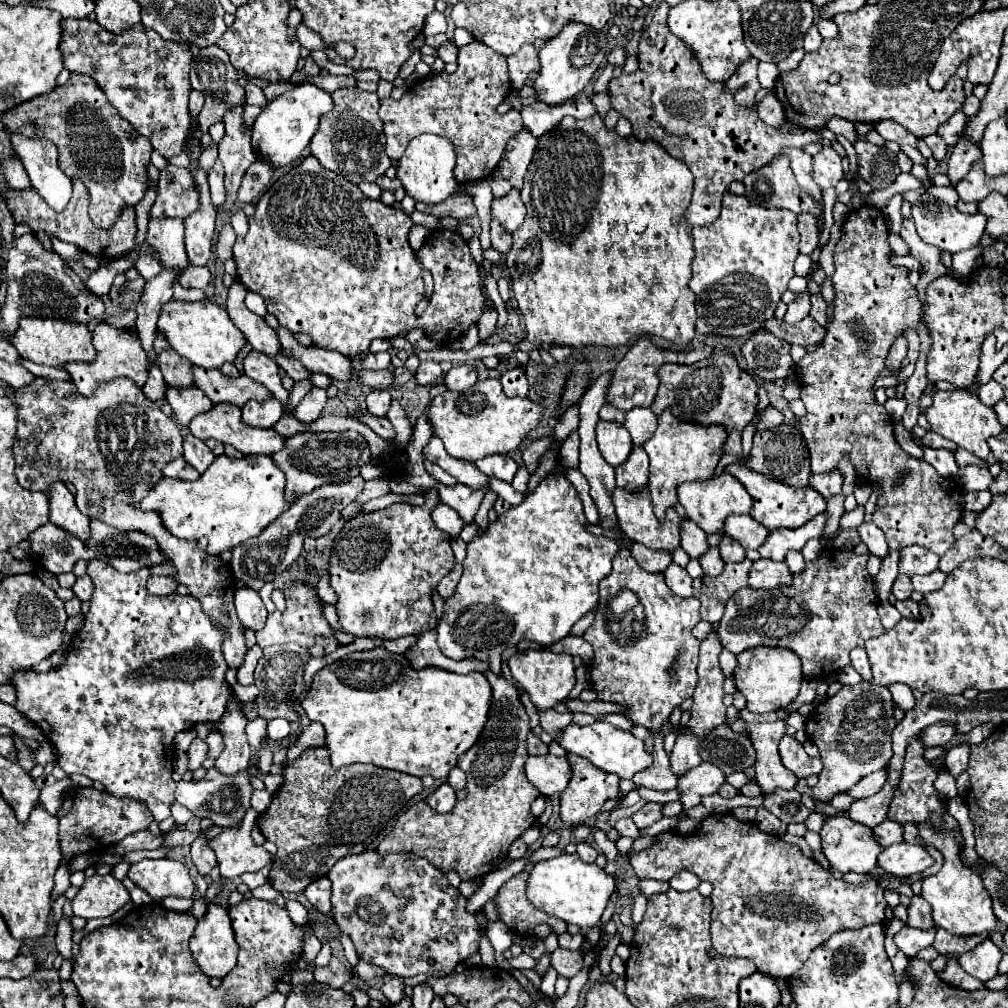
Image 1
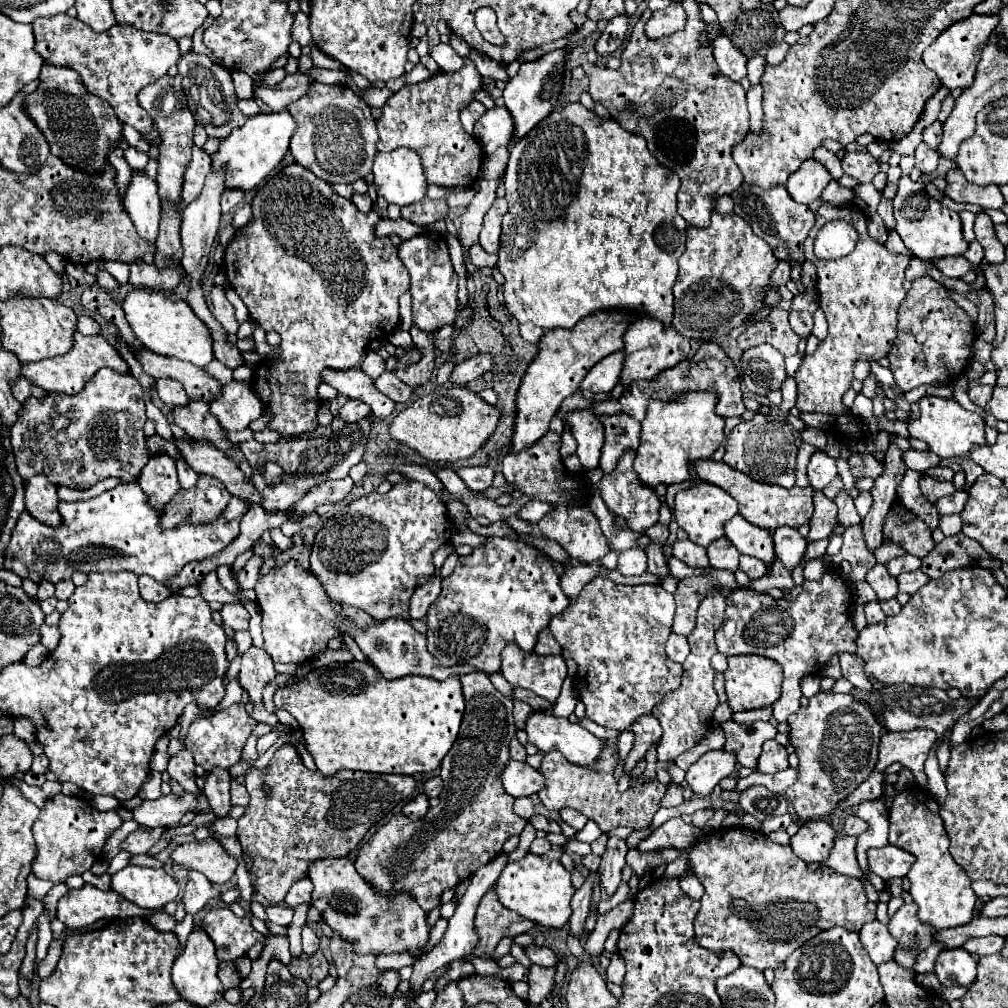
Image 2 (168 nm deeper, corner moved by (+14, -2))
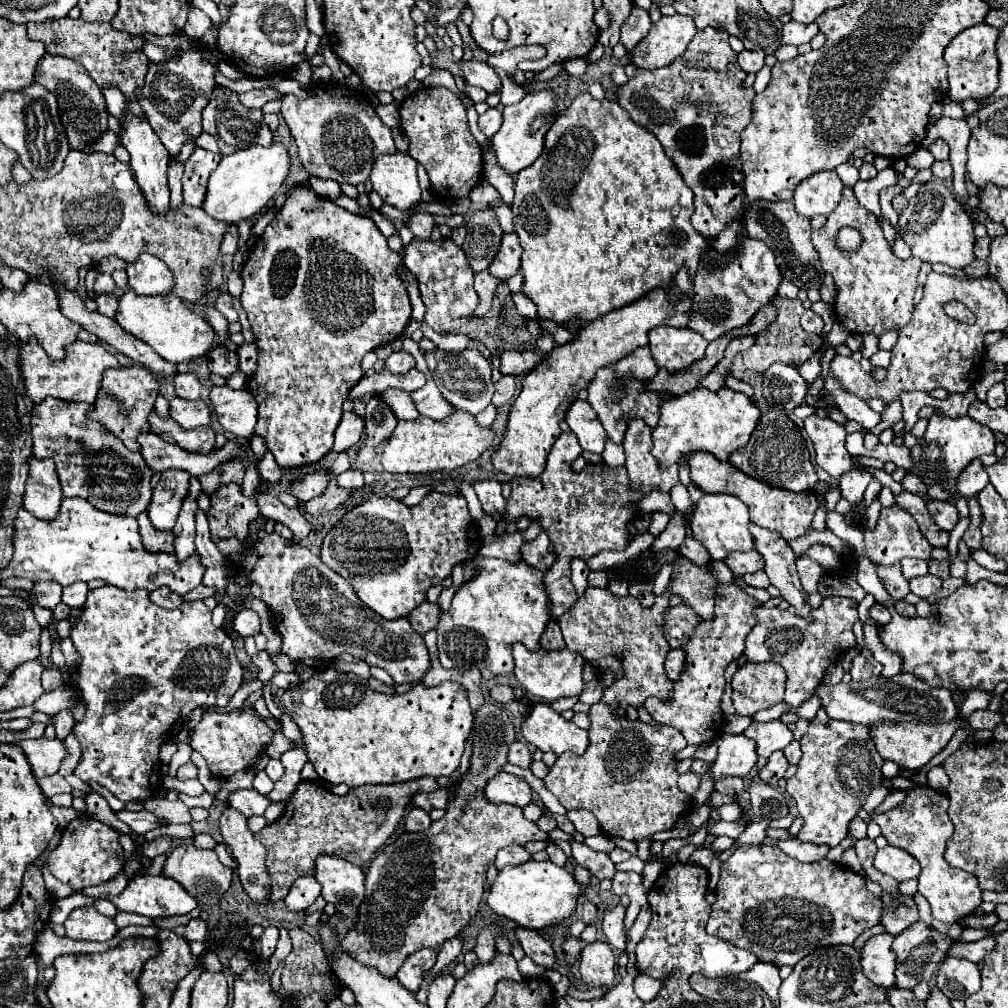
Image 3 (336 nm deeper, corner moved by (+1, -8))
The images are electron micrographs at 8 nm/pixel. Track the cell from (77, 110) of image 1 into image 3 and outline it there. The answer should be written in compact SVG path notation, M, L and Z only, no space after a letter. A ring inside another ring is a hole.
M44 54L40 62L36 64L34 72L34 82L42 84L46 90L50 90L58 98L58 108L60 108L60 118L66 128L66 136L72 148L80 152L90 152L88 146L100 138L102 132L108 130L108 118L106 118L106 102L104 96L98 88L98 84L86 74L84 66L78 62L72 62L62 56L52 56Z

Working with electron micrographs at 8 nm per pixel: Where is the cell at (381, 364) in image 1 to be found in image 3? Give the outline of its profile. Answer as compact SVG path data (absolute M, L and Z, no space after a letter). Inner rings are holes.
M406 350L392 352L390 358L386 360L386 368L394 370L394 374L404 374L404 372L408 372L414 366L416 366L416 360Z

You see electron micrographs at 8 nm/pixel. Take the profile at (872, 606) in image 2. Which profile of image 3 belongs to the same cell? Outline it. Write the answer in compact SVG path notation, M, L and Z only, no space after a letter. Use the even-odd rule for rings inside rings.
M878 602L870 608L870 616L872 616L874 622L878 622L878 624L882 624L882 626L890 622L890 612L888 612L882 604L878 604Z

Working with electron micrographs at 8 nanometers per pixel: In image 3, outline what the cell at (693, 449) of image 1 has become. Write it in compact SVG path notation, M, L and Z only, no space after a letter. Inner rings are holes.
M698 388L682 396L676 396L674 400L662 402L660 422L652 430L652 454L660 460L662 468L680 462L682 456L690 456L696 450L710 452L722 462L726 462L734 450L742 448L748 442L758 420L760 408L750 396L734 392L730 388L720 388L716 392L708 388Z

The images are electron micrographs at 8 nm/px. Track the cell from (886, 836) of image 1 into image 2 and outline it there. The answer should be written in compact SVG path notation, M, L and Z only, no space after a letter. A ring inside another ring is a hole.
M847 816L843 830L847 836L861 836L867 828L869 828L869 824L865 820L861 820L859 816Z

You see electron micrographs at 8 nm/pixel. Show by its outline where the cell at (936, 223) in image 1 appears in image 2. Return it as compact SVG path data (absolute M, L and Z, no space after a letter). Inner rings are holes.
M903 156L899 166L901 166L901 182L897 188L897 196L893 198L895 206L895 220L897 220L897 234L905 242L905 246L913 252L913 256L921 260L931 260L931 258L945 258L945 256L961 256L965 248L969 246L963 238L963 226L961 218L957 212L951 212L949 208L941 206L939 200L927 196L921 192L921 184L913 182L909 178L913 164L913 156Z

